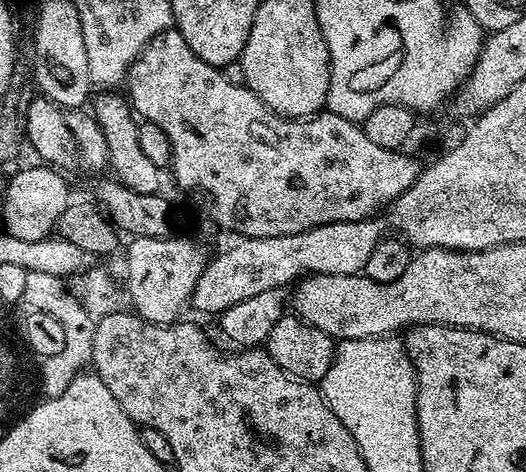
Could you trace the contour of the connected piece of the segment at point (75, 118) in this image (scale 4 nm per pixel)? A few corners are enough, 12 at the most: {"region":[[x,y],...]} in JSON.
{"region":[[36,96],[25,132],[37,159],[72,175],[109,165],[87,109]]}

